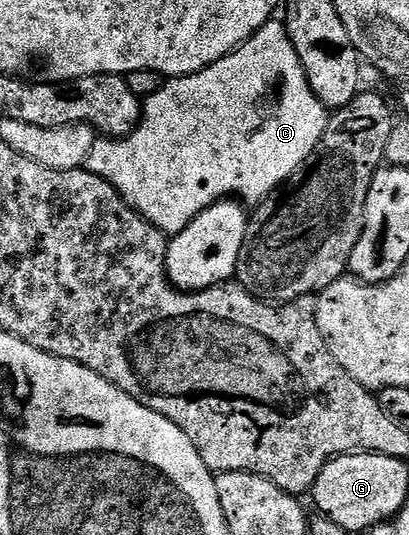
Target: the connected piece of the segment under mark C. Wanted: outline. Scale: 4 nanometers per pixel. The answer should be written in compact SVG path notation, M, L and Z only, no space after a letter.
M270 19L259 32L254 33L239 48L233 50L223 59L219 59L213 65L208 65L203 71L193 73L189 77L174 77L166 80L164 84L162 89L157 89L149 98L147 96L144 98L141 120L137 122L137 127L132 133L128 133L120 139L101 139L94 144L87 168L90 173L97 174L104 181L110 181L122 198L140 216L144 217L153 228L161 230L166 235L183 232L204 209L209 208L218 199L228 198L229 192L241 192L242 199L240 198L240 200L249 207L256 207L266 201L313 154L331 120L325 105L313 94L307 83L307 77L301 66L299 55L289 38L289 32L285 29L284 24L277 19Z

